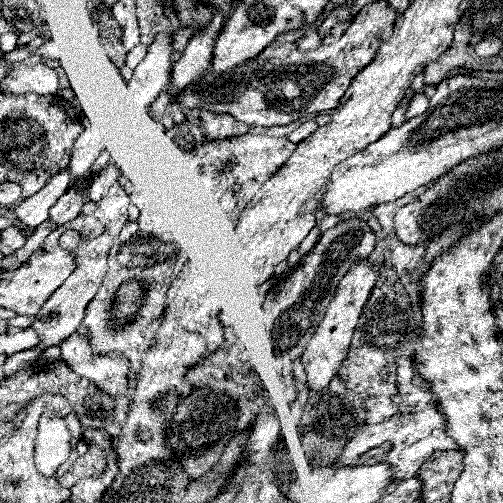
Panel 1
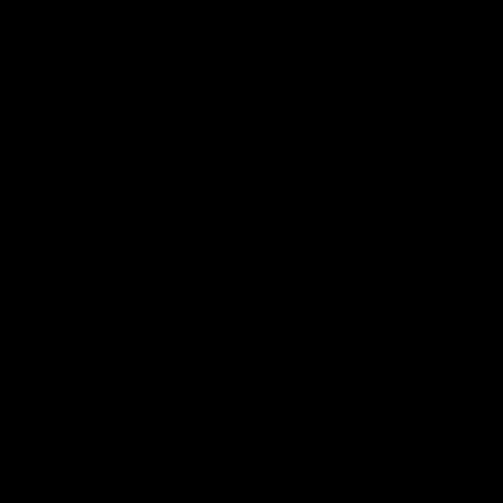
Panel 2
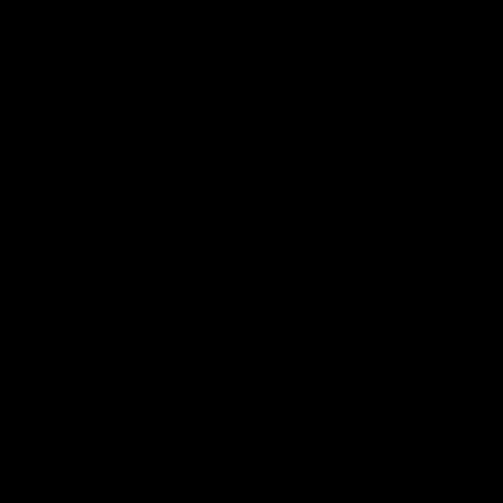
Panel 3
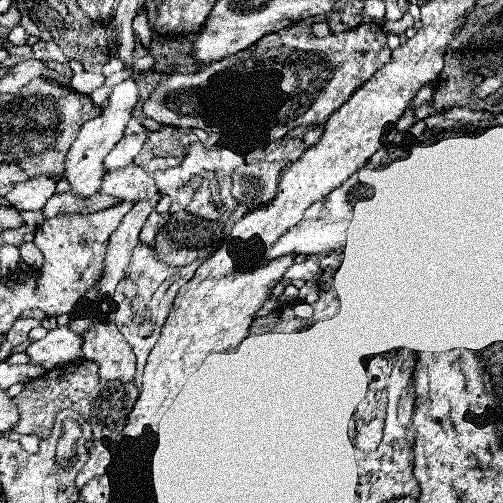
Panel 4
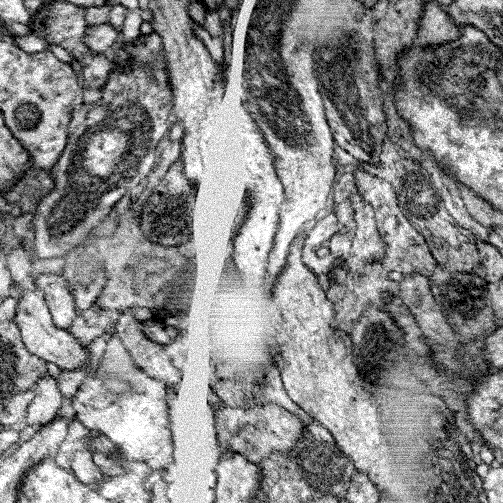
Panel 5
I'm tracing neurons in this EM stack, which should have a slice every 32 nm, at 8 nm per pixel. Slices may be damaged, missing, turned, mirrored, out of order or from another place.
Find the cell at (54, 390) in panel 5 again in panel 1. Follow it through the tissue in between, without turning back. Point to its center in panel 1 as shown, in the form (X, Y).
(34, 210)

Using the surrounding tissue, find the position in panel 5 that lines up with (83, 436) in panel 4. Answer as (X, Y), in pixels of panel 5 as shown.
(335, 502)

